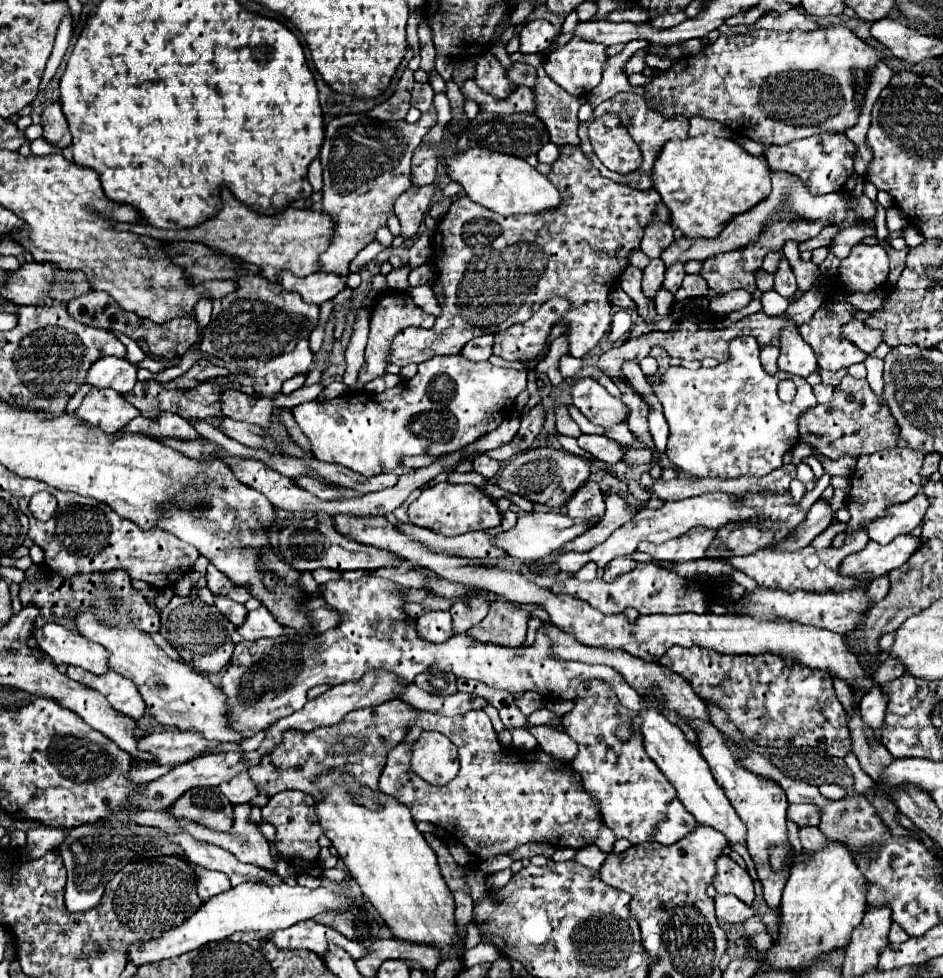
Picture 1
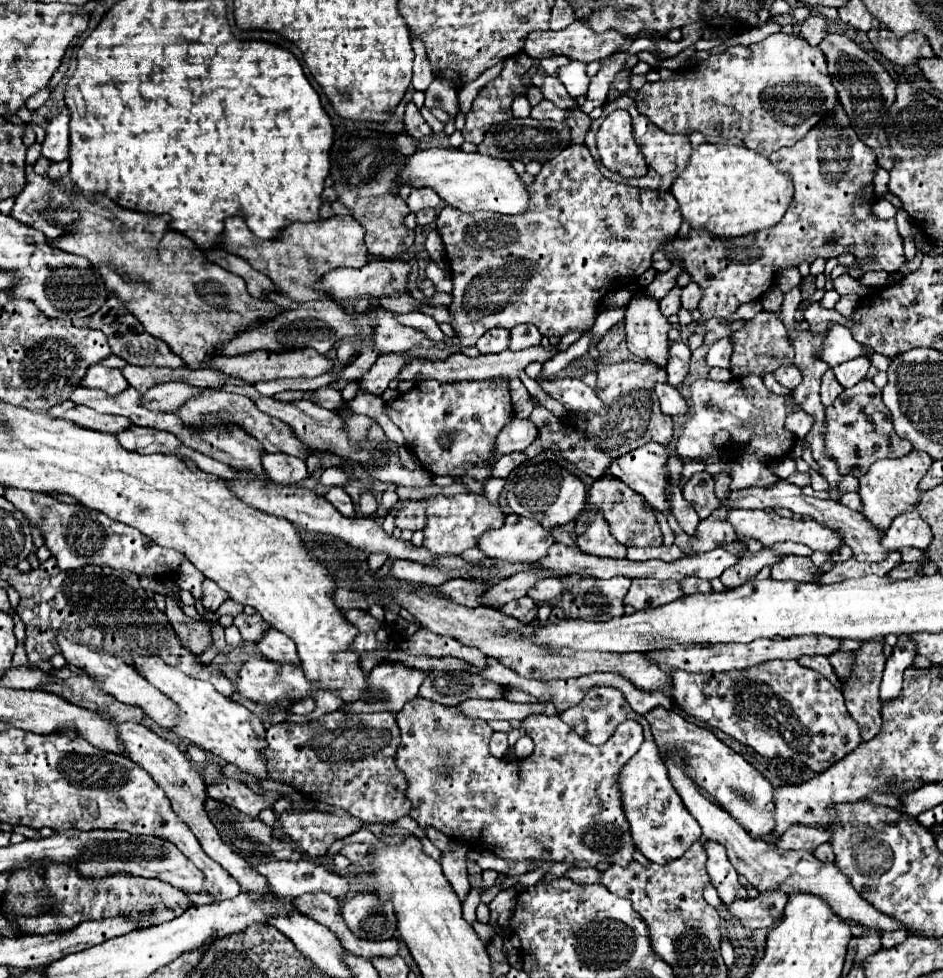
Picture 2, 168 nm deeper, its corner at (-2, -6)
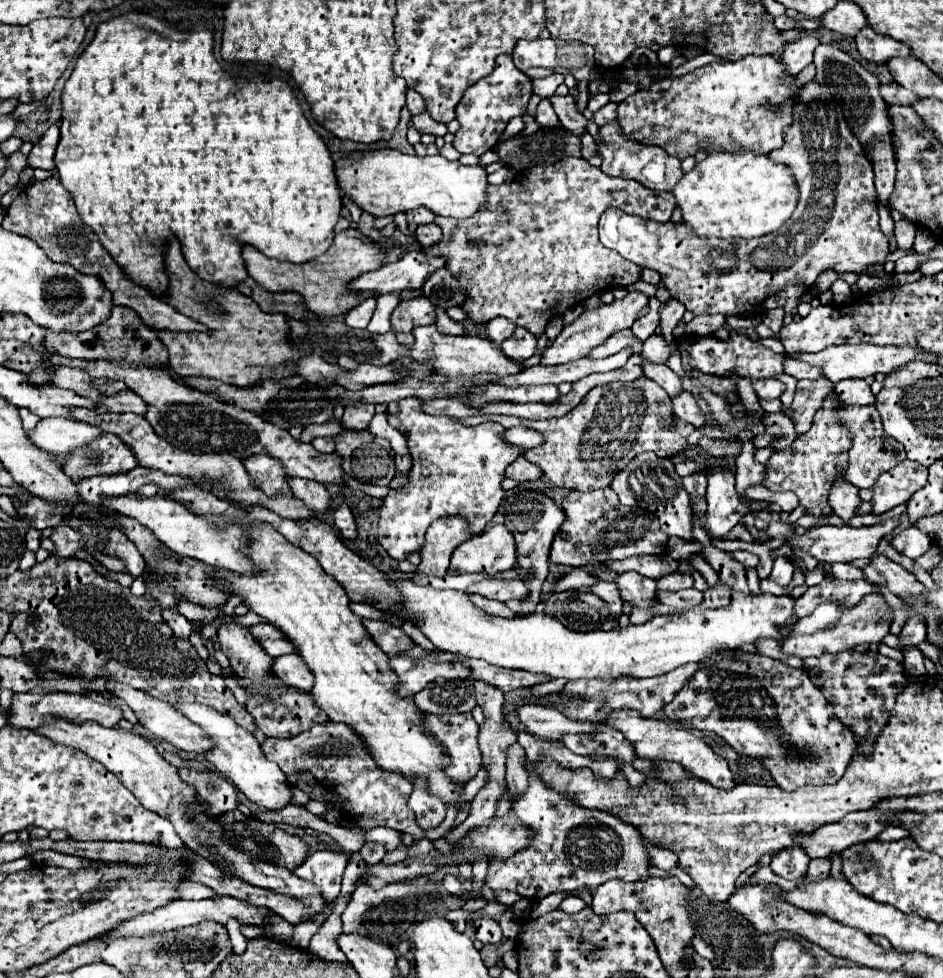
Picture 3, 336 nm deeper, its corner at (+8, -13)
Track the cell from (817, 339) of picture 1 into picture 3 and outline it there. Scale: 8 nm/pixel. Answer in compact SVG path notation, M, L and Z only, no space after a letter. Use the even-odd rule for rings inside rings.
M845 378L835 384L835 394L843 404L873 404L875 396L861 378Z

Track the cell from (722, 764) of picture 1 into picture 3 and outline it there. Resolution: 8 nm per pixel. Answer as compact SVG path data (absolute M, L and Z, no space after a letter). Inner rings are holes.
M617 710L607 718L607 722L611 726L617 726L617 730L621 730L625 734L625 738L629 738L629 742L633 742L637 756L643 760L649 760L653 764L677 762L685 770L689 770L693 776L705 778L707 782L711 782L713 786L723 788L723 790L731 790L737 784L733 778L733 772L729 770L729 764L721 756L717 756L701 738L693 736L687 730L675 728L673 724L667 724L663 720L643 718L635 710Z

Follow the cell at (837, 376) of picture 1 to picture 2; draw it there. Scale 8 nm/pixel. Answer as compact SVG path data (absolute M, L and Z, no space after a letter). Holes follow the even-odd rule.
M827 369L825 375L823 375L823 383L821 383L821 403L825 407L829 407L841 391L843 391L843 387L839 387L839 381L835 379L833 371Z

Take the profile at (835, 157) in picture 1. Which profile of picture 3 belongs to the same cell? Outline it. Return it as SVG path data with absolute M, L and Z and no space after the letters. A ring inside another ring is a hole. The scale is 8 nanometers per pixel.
M811 80L801 88L793 126L785 130L785 146L781 146L781 150L773 150L773 154L769 156L777 164L783 164L791 170L799 188L799 200L793 218L789 218L779 232L771 232L769 236L753 240L699 238L685 224L657 224L653 220L631 216L617 208L609 208L607 212L603 212L599 220L599 238L607 248L617 250L623 258L635 262L637 266L657 270L661 274L661 282L671 292L671 296L679 300L695 316L739 316L763 312L773 304L783 306L787 312L791 312L797 308L799 298L813 286L813 282L823 270L835 270L837 274L867 274L869 266L887 258L889 240L879 228L879 214L875 208L873 190L873 168L865 158L863 146L857 142L857 138L853 138L853 134L849 134L849 128L845 126L845 118L841 114L841 106L835 102L835 98L831 98L825 86Z

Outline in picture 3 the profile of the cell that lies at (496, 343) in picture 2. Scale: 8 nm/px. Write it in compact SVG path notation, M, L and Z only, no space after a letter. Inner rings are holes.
M493 318L493 322L485 326L483 336L491 340L495 346L501 346L513 334L513 330L515 330L513 322L505 322L505 318Z

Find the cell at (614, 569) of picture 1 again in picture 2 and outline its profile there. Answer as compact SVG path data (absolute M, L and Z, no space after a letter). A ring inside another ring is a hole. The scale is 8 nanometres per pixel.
M617 575L613 579L595 579L595 577L585 577L583 581L575 583L571 589L567 589L559 601L553 605L553 611L551 611L551 621L559 621L559 619L587 619L587 621L607 621L607 619L613 619L613 617L619 617L623 613L623 597L625 593L629 591L629 585L631 585L631 579L629 577L623 577L623 575Z

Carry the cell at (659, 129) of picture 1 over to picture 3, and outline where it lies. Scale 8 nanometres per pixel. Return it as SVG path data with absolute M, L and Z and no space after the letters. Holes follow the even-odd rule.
M617 120L601 126L599 128L599 138L601 140L597 140L597 152L603 158L601 172L605 170L607 176L631 178L631 180L637 180L637 182L641 182L643 186L647 186L651 190L657 190L657 192L671 192L675 188L675 184L681 180L681 176L683 176L679 158L669 156L659 146L647 146L647 144L641 144L637 140L625 138L625 134L619 128Z

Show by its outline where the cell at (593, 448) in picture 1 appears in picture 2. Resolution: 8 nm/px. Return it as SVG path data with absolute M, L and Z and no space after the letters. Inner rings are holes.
M647 443L643 447L639 447L637 451L631 451L619 459L615 459L611 463L611 475L617 477L619 481L623 481L627 487L631 487L633 491L637 491L639 495L643 495L653 509L661 511L663 515L671 513L671 499L667 495L667 485L671 483L671 475L667 471L667 449L659 443Z

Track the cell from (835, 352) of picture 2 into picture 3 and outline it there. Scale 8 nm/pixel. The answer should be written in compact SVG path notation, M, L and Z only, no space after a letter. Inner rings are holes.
M791 356L785 358L783 372L791 374L797 380L801 380L801 378L811 378L813 380L813 378L821 376L821 368L819 366L809 366L807 362L801 362L799 358L791 358Z

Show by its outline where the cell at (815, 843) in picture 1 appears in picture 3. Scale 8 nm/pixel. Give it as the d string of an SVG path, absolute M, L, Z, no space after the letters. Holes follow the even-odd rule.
M817 858L809 862L809 878L827 878L831 872L831 860L829 858Z

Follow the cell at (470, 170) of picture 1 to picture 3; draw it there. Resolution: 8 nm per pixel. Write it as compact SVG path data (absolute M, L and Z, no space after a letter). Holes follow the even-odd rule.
M391 148L353 152L353 162L345 162L345 156L339 158L335 162L335 172L341 190L361 210L375 216L391 216L395 212L425 206L441 216L473 218L487 202L487 170L479 164L463 166L457 160L447 160L439 154L419 158Z

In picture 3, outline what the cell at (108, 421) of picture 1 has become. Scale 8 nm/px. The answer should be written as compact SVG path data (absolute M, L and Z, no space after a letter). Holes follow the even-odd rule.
M43 418L31 432L27 432L35 446L51 454L71 452L83 444L89 444L101 434L103 432L97 426L65 418Z

